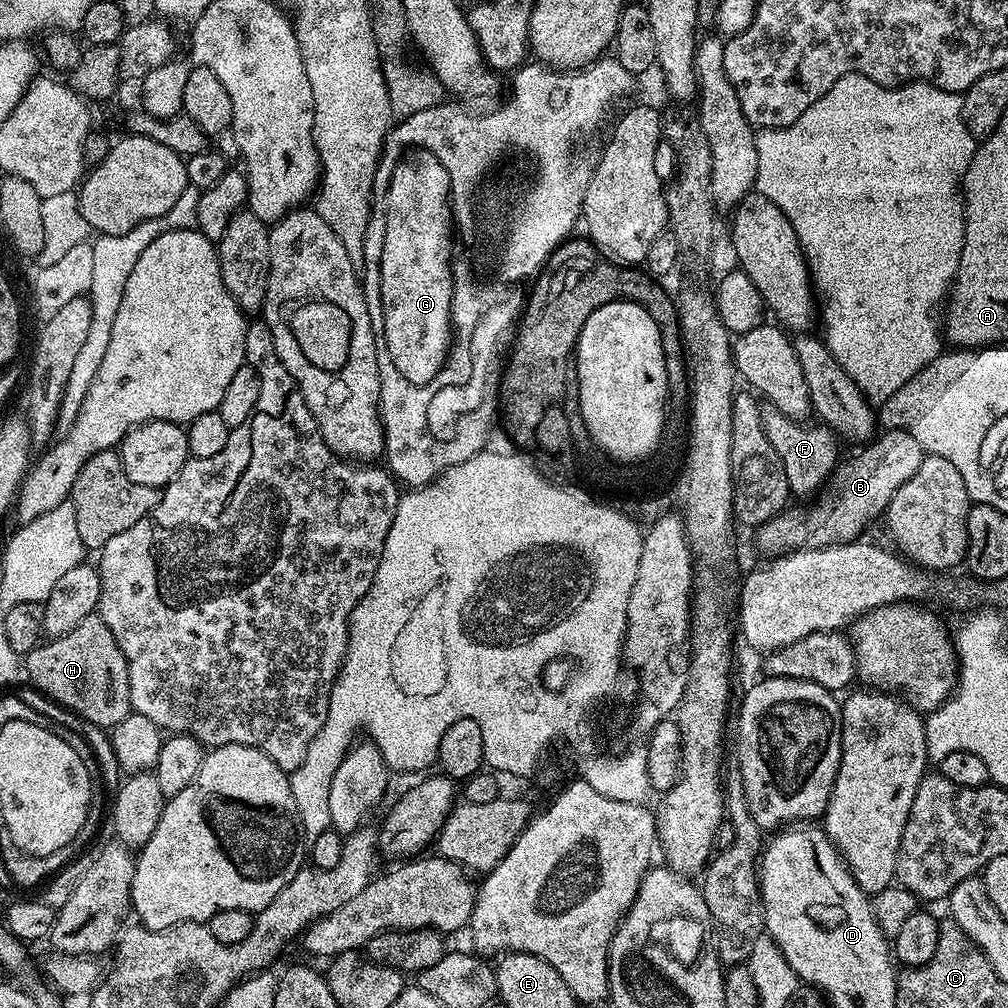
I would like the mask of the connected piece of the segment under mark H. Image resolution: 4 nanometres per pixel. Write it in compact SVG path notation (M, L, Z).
M99 614L82 618L82 622L78 622L78 626L74 626L74 630L70 630L70 634L54 636L47 642L37 644L32 652L23 657L22 668L26 676L28 672L33 686L38 691L45 692L50 699L57 700L62 707L77 712L82 719L89 720L90 723L97 724L104 730L111 730L132 711L128 663L114 638L114 634L110 634L110 626L106 626L106 622L102 622Z

